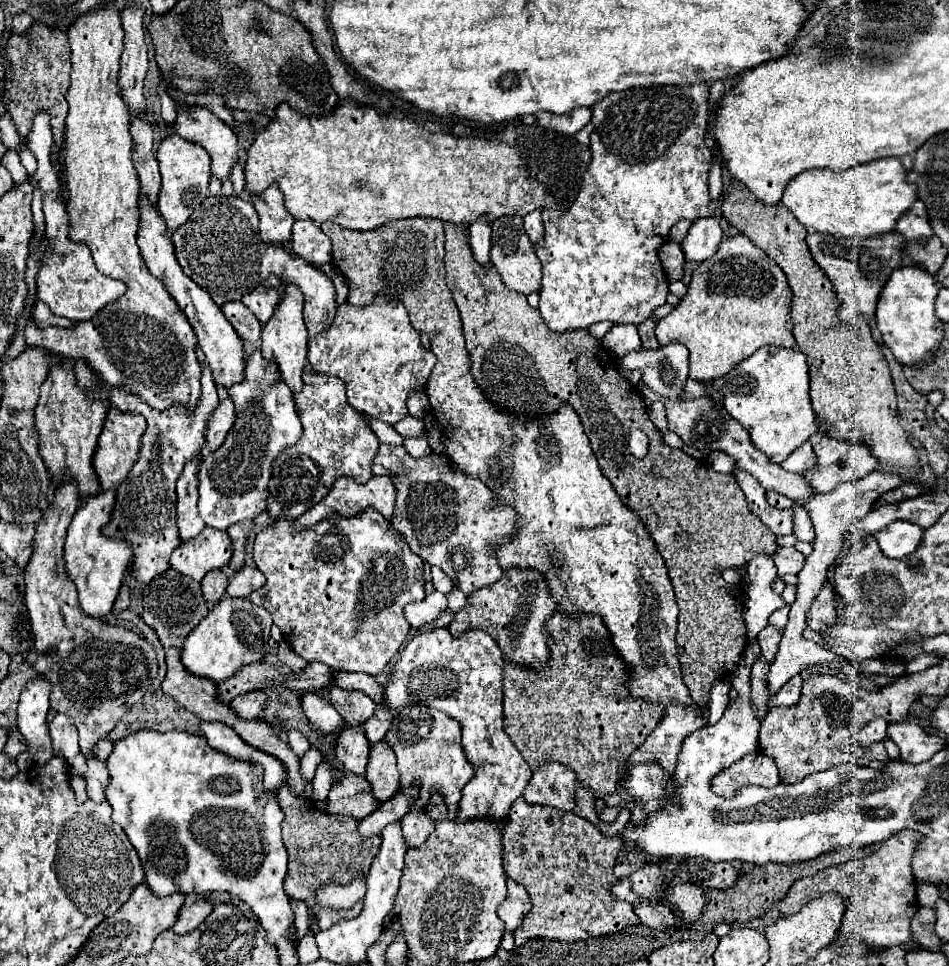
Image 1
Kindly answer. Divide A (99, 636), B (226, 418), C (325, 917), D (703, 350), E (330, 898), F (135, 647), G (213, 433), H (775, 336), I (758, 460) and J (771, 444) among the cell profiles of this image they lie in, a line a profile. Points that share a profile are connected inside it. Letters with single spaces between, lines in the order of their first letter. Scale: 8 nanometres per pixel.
A F
B G
C
D H
E
I
J

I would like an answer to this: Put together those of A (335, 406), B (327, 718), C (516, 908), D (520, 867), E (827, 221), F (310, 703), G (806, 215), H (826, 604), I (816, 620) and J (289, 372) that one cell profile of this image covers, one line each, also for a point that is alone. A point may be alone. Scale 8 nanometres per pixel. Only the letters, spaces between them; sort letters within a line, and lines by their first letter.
A
B F
C
D
E G
H I
J

